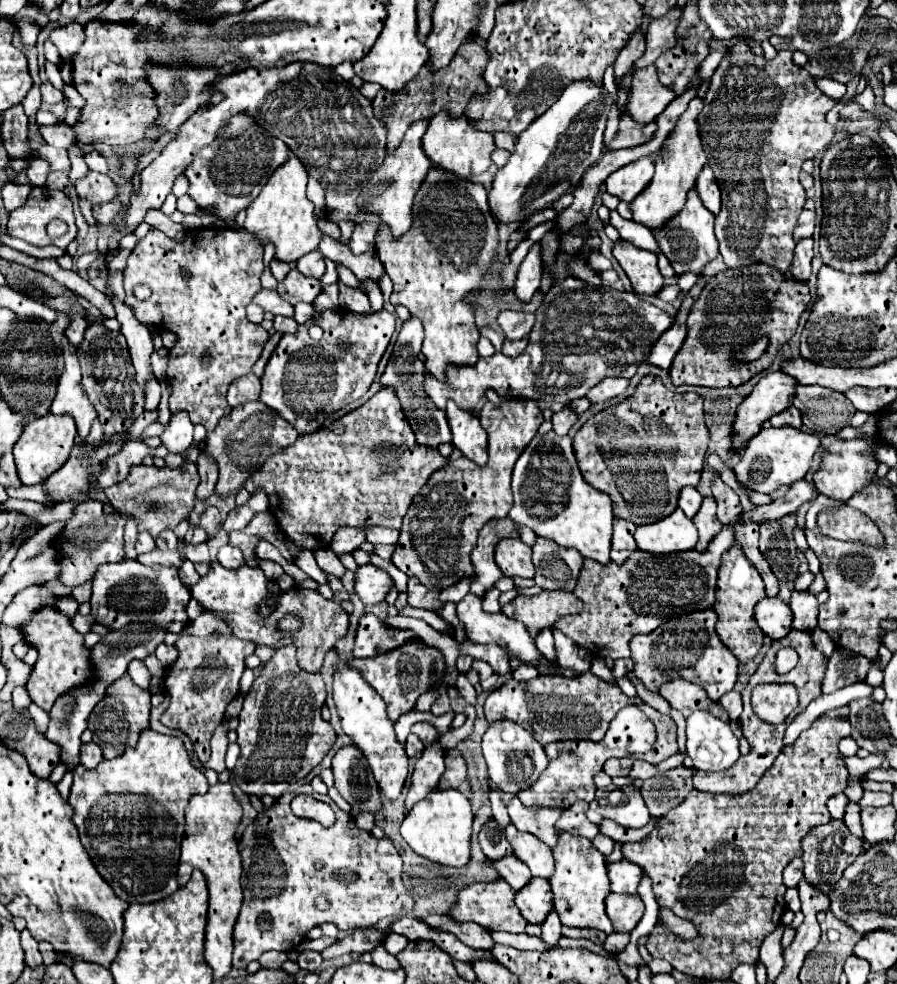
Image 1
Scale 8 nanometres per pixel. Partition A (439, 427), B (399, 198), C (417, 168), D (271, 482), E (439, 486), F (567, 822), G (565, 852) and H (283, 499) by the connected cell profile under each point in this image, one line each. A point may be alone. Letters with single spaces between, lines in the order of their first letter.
A
B C
D H
E
F
G

